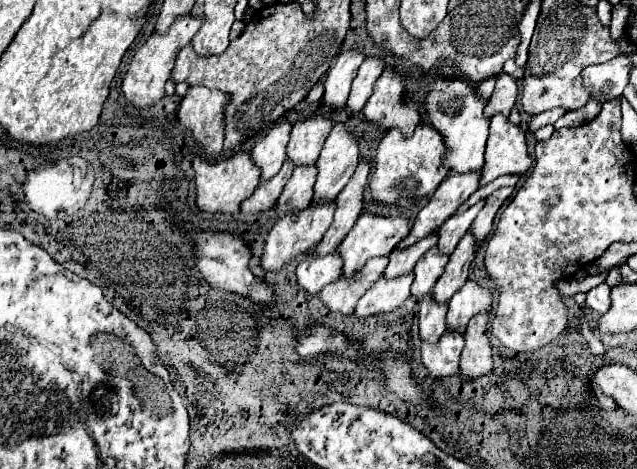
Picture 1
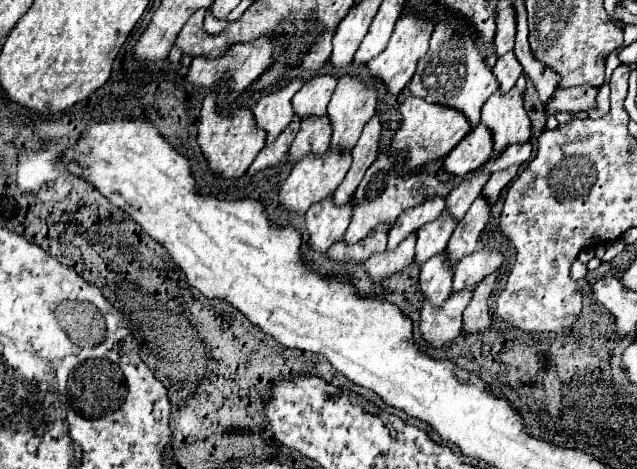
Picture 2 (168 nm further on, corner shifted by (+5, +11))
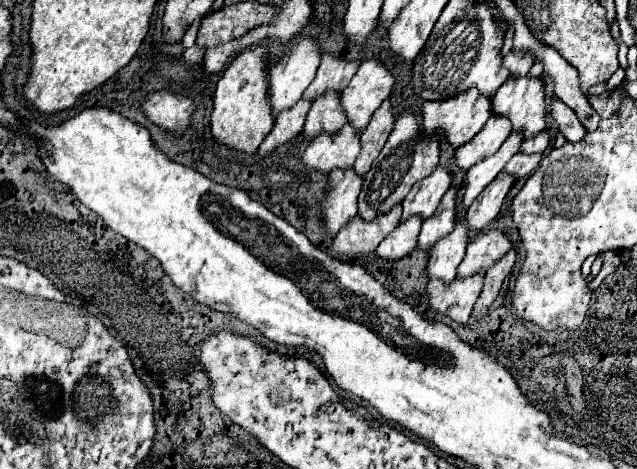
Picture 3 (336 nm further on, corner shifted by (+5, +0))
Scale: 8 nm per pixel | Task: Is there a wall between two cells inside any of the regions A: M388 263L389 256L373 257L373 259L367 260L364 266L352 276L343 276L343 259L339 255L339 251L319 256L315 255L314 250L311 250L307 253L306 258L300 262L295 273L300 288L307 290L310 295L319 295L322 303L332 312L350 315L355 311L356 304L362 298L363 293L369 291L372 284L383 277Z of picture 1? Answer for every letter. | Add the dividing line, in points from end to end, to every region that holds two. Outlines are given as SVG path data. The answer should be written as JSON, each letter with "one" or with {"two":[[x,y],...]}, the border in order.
{"A":{"two":[[341,274],[336,280],[328,283],[319,294]]}}

